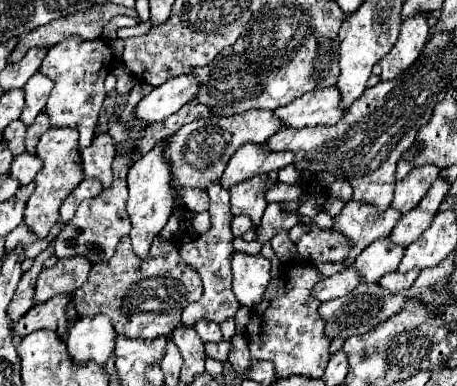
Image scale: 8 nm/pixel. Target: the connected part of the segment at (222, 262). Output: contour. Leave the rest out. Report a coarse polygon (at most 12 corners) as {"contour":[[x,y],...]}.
{"contour":[[208,187],[208,233],[180,245],[202,281],[202,299],[182,311],[192,327],[224,323],[240,307],[232,295],[230,193]]}

